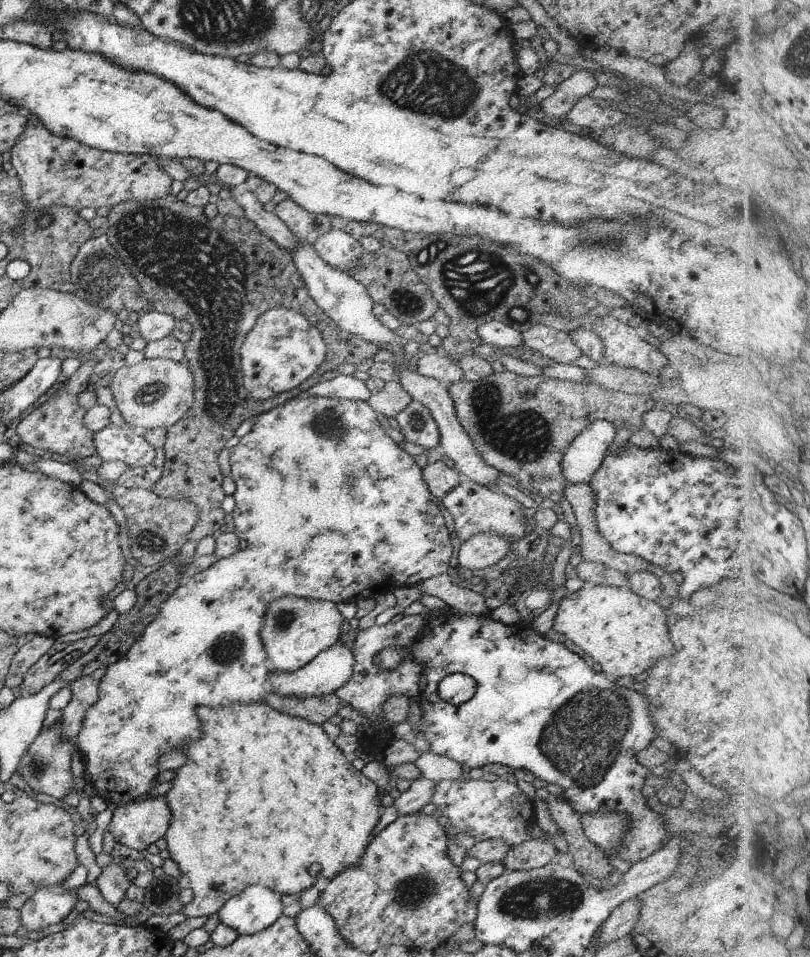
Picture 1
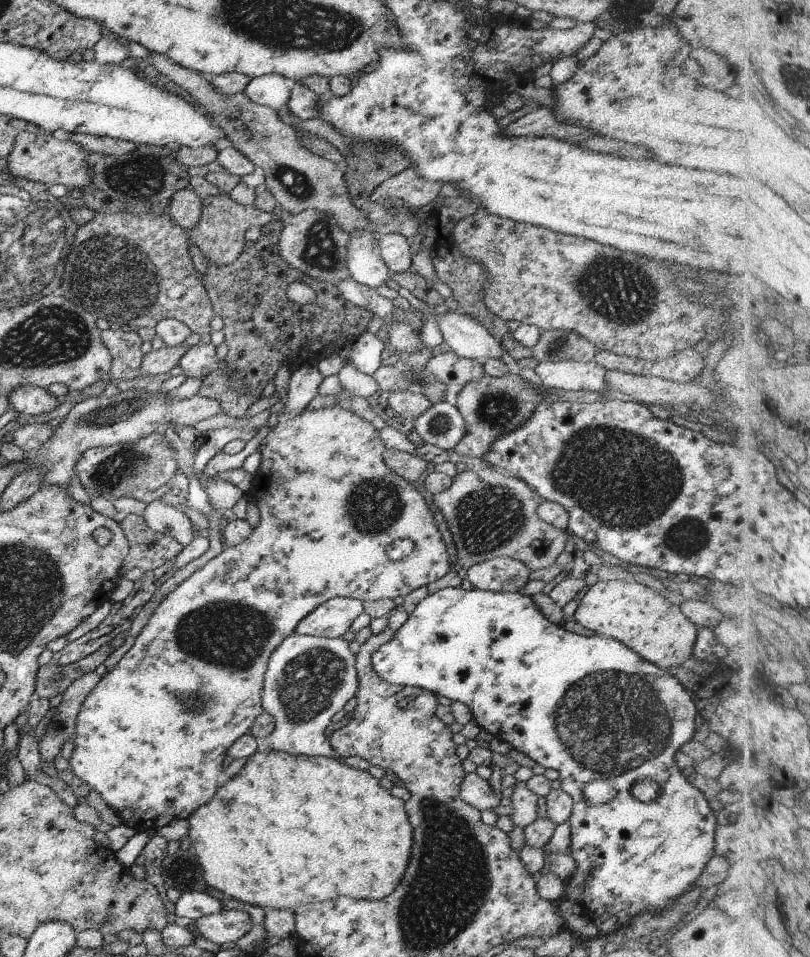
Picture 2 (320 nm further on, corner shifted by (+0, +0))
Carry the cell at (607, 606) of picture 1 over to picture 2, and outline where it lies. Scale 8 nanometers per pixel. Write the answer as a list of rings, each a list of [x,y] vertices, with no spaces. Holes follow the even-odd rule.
[[[634,580],[595,581],[585,591],[573,616],[589,632],[622,642],[644,661],[656,664],[660,669],[679,666],[692,656],[691,649],[698,629],[681,614],[677,605],[669,603],[655,589]]]

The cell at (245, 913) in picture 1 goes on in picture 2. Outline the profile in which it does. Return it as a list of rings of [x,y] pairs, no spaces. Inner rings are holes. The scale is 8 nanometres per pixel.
[[[186,890],[181,892],[173,910],[177,917],[185,917],[195,921],[197,918],[203,918],[203,916],[219,912],[221,904],[209,894],[205,894],[205,892]]]

